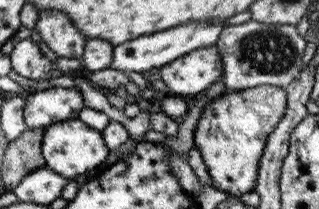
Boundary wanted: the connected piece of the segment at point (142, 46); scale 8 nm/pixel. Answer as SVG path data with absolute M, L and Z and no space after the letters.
M188 23L188 25L180 25L176 29L166 29L160 33L152 33L152 35L144 35L144 37L126 41L122 45L116 45L113 49L110 69L124 73L142 74L142 72L150 71L154 67L161 68L192 50L216 45L224 25L225 23Z

